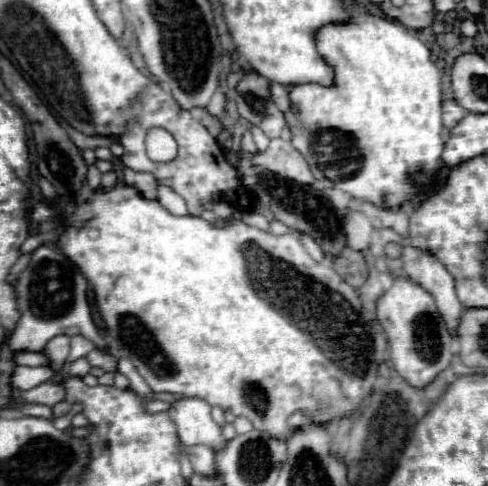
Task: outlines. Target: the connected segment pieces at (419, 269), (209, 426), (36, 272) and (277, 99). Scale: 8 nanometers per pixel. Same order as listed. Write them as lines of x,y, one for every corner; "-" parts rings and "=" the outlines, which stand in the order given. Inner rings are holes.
405,246
401,254
403,270
413,282
421,282
425,290
429,290
437,302
439,314
445,318
445,324
451,332
457,328
457,318
461,316
463,304
459,302
455,294
453,276
447,272
447,268
439,262
435,254
423,248
=
177,398
169,408
169,418
177,428
179,440
187,446
203,444
217,450
227,442
221,426
211,418
211,406
199,398
=
39,246
29,260
29,266
21,272
17,282
17,308
19,308
19,322
15,330
11,332
7,346
11,350
31,350
31,352
43,352
47,342
59,334
81,334
89,338
97,350
109,354
107,342
99,336
99,330
95,328
91,320
91,310
87,302
87,288
89,282
81,276
77,266
65,258
59,250
53,246
=
271,84
271,98
273,102
277,104
277,108
281,112
287,112
289,110
289,96
287,96
287,88
281,86
281,84

